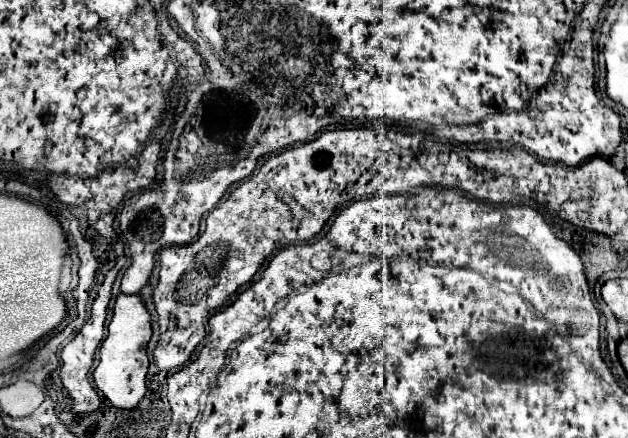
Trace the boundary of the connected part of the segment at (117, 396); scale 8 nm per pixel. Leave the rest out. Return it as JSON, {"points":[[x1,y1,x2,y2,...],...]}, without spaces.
{"points":[[119,294,115,308,113,308,113,318,109,322,109,332,107,338,99,350,99,366,93,372,93,380,97,388,103,392,103,396,121,410,131,410,139,404,139,400,147,392,147,342,151,338,151,318,149,312,145,310,141,298]]}

